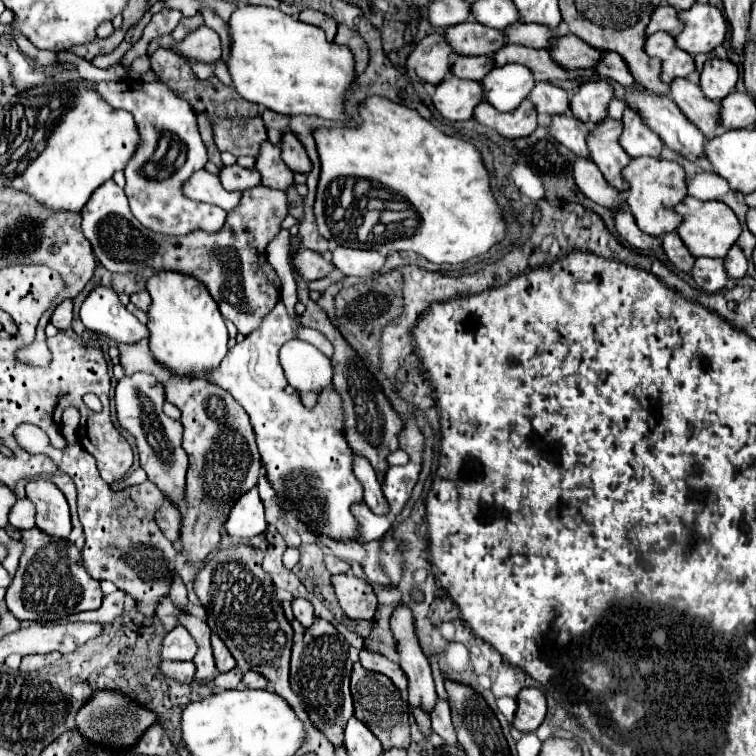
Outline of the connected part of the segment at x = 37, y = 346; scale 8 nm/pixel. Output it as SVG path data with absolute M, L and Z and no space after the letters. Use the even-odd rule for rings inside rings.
M50 307L46 311L46 315L40 319L34 343L17 352L16 357L18 362L30 363L30 365L48 365L50 363L50 351L48 351L48 345L46 345L45 328L46 323L50 321L52 311L54 311L54 307Z

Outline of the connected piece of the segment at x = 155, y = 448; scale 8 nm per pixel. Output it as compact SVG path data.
M136 373L130 379L120 379L116 385L116 411L118 423L134 433L140 453L140 467L148 473L148 479L164 493L164 497L178 509L184 509L184 487L188 457L182 449L182 423L162 413L164 387L150 375Z

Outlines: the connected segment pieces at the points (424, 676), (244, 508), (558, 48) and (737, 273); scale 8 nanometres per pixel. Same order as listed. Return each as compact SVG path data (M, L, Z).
M398 603L390 615L390 631L396 641L396 651L400 657L400 667L408 677L408 701L410 705L422 705L426 711L432 711L436 703L434 679L430 663L420 649L414 617L406 603Z
M252 487L248 493L244 493L236 501L236 505L232 507L232 513L228 515L224 527L232 537L236 537L240 541L248 541L266 529L264 505L258 497L256 487Z
M568 33L558 39L558 43L550 49L552 57L568 69L592 69L604 57L604 53L596 47L590 47L580 37Z
M732 245L732 249L728 251L728 255L724 259L724 267L726 267L726 271L732 279L742 279L746 275L748 259L746 259L744 251L738 245Z

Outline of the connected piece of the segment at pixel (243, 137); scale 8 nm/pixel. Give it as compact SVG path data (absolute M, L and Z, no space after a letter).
M216 119L212 125L214 143L220 151L230 151L232 155L252 155L256 157L260 145L268 139L266 127L260 119L244 119L244 123L236 123L234 119Z

